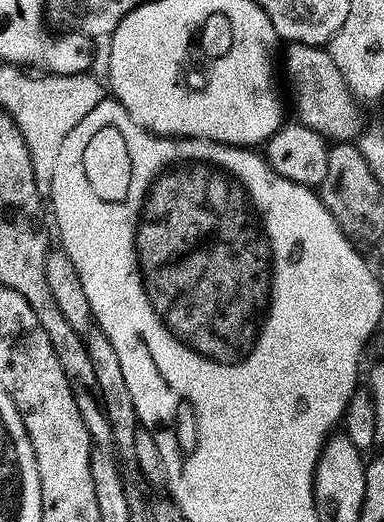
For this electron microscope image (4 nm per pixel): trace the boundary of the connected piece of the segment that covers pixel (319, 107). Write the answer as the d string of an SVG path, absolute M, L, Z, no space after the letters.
M288 43L287 57L282 57L281 72L287 75L287 84L291 87L291 100L295 103L298 123L309 126L326 136L331 142L351 142L360 135L359 108L341 70L333 62L326 47L313 44Z

